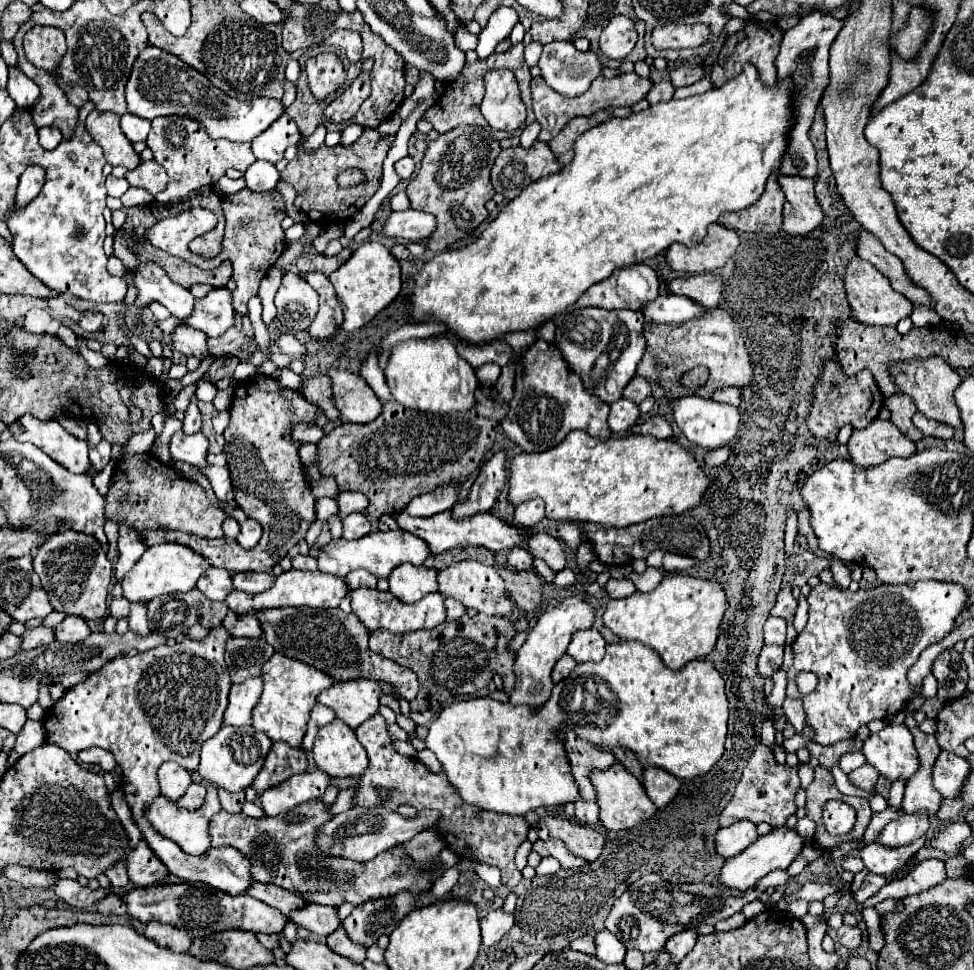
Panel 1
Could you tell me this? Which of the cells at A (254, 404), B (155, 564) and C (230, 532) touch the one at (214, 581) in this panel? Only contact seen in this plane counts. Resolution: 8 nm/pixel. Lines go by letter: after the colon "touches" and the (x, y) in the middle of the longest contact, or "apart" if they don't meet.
A: touches (222, 567)
B: touches (201, 576)
C: apart

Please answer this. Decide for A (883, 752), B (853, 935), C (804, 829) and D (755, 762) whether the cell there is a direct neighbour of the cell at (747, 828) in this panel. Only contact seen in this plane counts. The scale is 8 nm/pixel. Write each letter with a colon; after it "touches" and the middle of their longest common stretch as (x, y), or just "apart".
A: apart
B: apart
C: apart
D: touches (738, 821)

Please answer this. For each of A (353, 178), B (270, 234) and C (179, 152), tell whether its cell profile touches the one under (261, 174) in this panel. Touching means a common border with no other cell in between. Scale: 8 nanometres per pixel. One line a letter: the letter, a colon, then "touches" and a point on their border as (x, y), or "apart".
A: apart
B: touches (258, 191)
C: touches (249, 166)

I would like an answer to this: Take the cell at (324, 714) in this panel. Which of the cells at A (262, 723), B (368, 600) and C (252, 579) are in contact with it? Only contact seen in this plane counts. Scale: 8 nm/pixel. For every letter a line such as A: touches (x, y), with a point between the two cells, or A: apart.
A: touches (307, 724)
B: apart
C: apart

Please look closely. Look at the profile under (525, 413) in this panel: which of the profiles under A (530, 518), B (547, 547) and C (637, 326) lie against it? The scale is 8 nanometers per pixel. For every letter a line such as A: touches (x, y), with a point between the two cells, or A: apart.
A: apart
B: apart
C: touches (579, 376)

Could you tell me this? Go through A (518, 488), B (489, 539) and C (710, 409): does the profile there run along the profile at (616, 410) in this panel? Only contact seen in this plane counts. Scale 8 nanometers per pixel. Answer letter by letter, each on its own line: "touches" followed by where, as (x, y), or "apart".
A: touches (620, 433)
B: apart
C: apart

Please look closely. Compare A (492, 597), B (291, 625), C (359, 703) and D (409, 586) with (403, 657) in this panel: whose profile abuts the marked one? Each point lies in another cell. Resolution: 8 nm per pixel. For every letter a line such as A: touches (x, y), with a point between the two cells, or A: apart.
A: touches (491, 615)
B: touches (397, 663)
C: apart
D: apart

